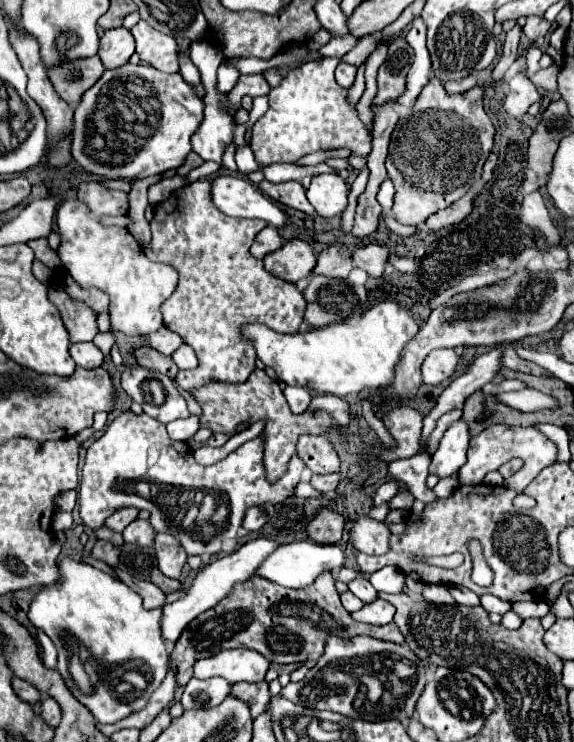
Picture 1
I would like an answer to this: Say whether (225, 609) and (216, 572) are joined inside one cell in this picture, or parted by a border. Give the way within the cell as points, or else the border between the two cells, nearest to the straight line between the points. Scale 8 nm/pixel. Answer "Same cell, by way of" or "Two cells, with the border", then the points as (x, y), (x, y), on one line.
Two cells, with the border (179, 638), (184, 633), (184, 630), (200, 614), (216, 606), (221, 599), (227, 598), (236, 584), (247, 582), (250, 578), (257, 575)

